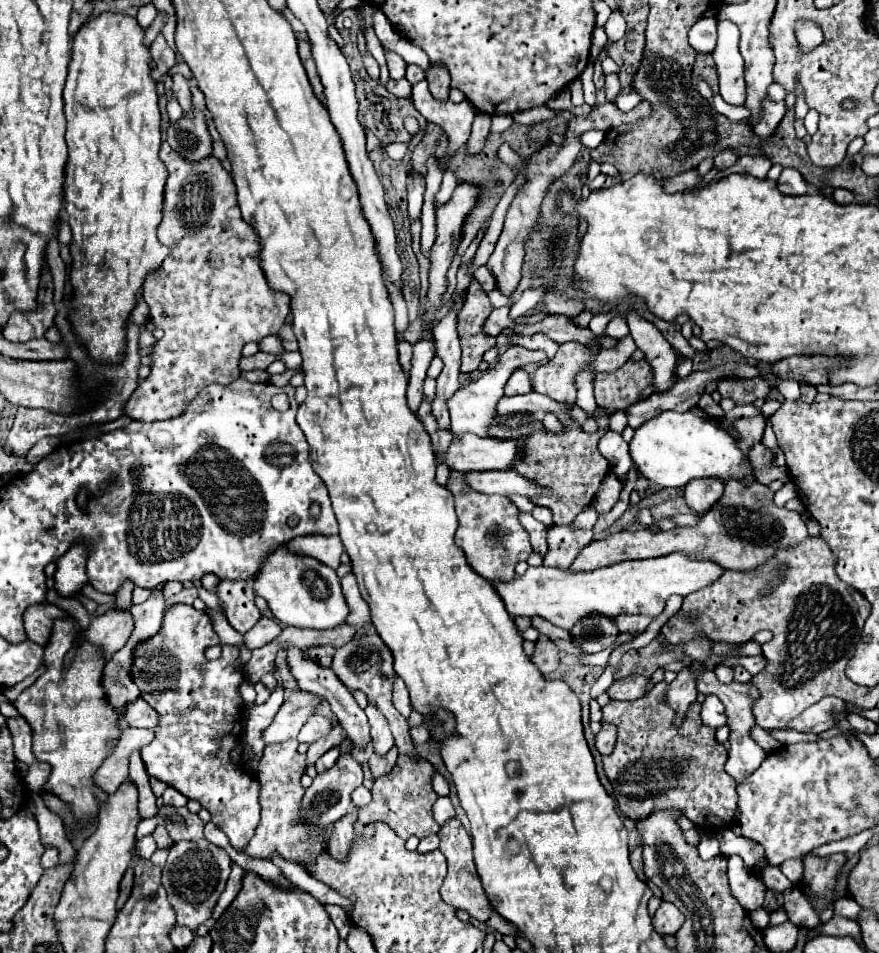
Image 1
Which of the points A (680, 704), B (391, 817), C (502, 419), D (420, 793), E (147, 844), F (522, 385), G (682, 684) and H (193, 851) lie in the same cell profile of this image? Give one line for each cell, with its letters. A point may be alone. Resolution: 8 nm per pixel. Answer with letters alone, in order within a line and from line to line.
A G
B D
C
E
F
H

